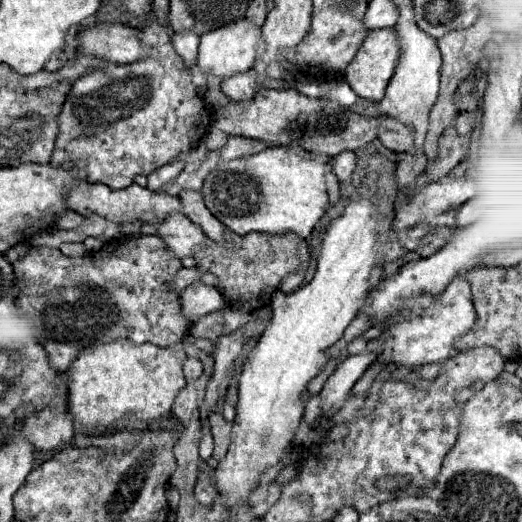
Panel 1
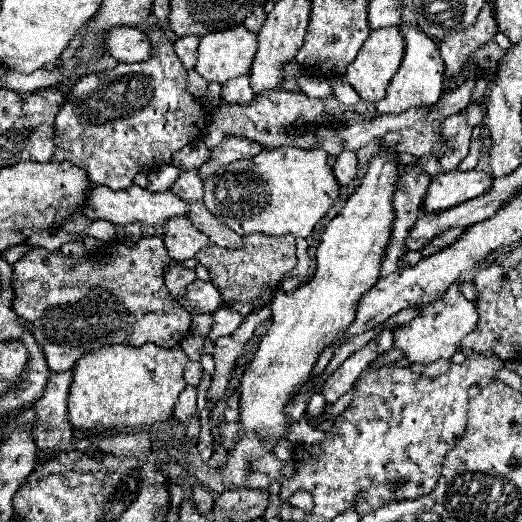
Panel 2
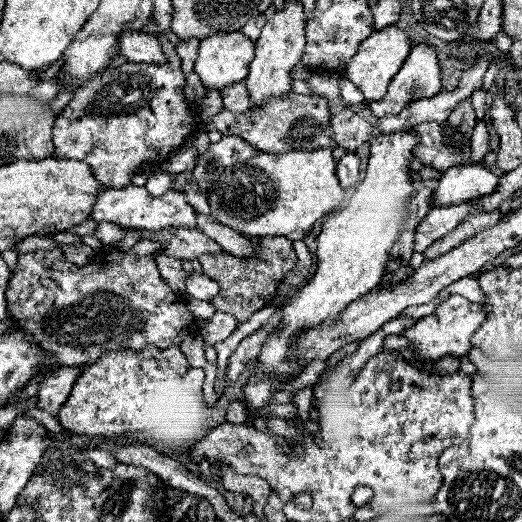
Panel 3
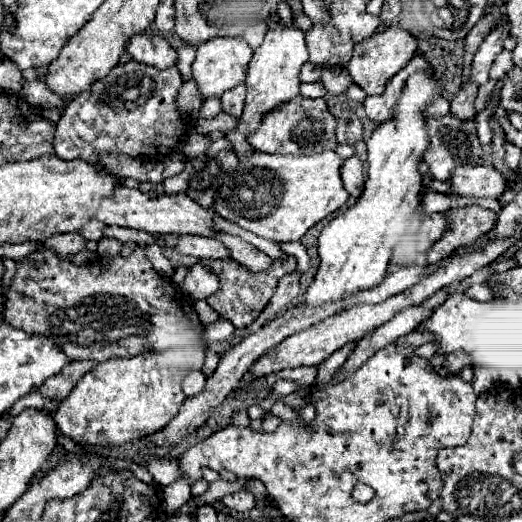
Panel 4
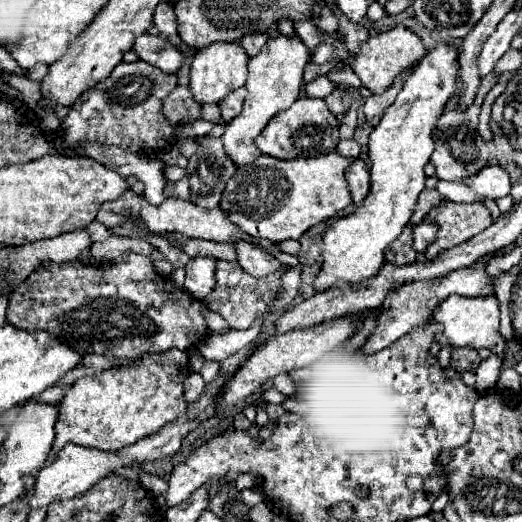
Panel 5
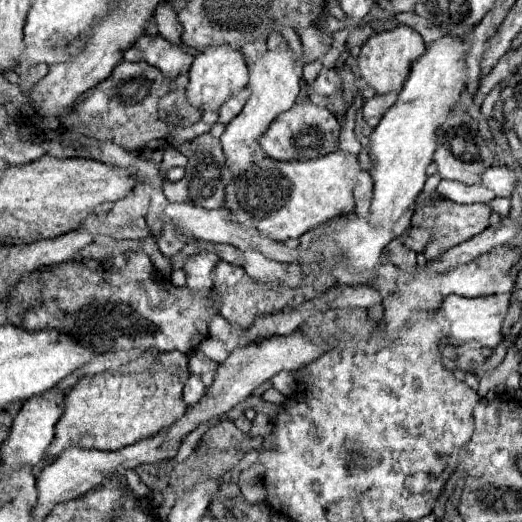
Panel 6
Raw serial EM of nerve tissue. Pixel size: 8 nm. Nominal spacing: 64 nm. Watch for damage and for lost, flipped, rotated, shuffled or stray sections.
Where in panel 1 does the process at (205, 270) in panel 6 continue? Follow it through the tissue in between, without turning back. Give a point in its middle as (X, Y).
(197, 302)

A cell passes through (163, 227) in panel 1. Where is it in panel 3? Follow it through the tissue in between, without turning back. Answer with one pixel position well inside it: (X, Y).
(186, 244)

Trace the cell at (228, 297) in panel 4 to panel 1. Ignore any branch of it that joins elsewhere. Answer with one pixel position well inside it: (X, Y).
(251, 267)

